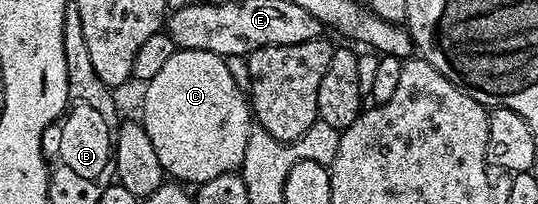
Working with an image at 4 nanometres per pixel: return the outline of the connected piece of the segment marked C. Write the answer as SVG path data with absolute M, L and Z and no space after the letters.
M176 49L157 77L146 80L145 87L141 122L153 141L157 161L172 180L198 185L242 168L253 116L248 96L233 81L224 56Z

